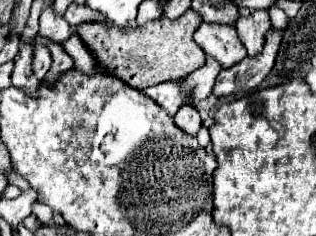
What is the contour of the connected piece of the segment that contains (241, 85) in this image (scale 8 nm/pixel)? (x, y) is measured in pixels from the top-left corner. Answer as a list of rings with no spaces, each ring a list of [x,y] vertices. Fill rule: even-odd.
[[[270,28],[260,56],[244,58],[242,62],[238,62],[238,66],[232,66],[230,70],[222,70],[216,78],[212,96],[222,98],[236,92],[254,90],[270,74],[276,60],[278,46],[280,46],[280,38],[282,38],[282,32]]]

